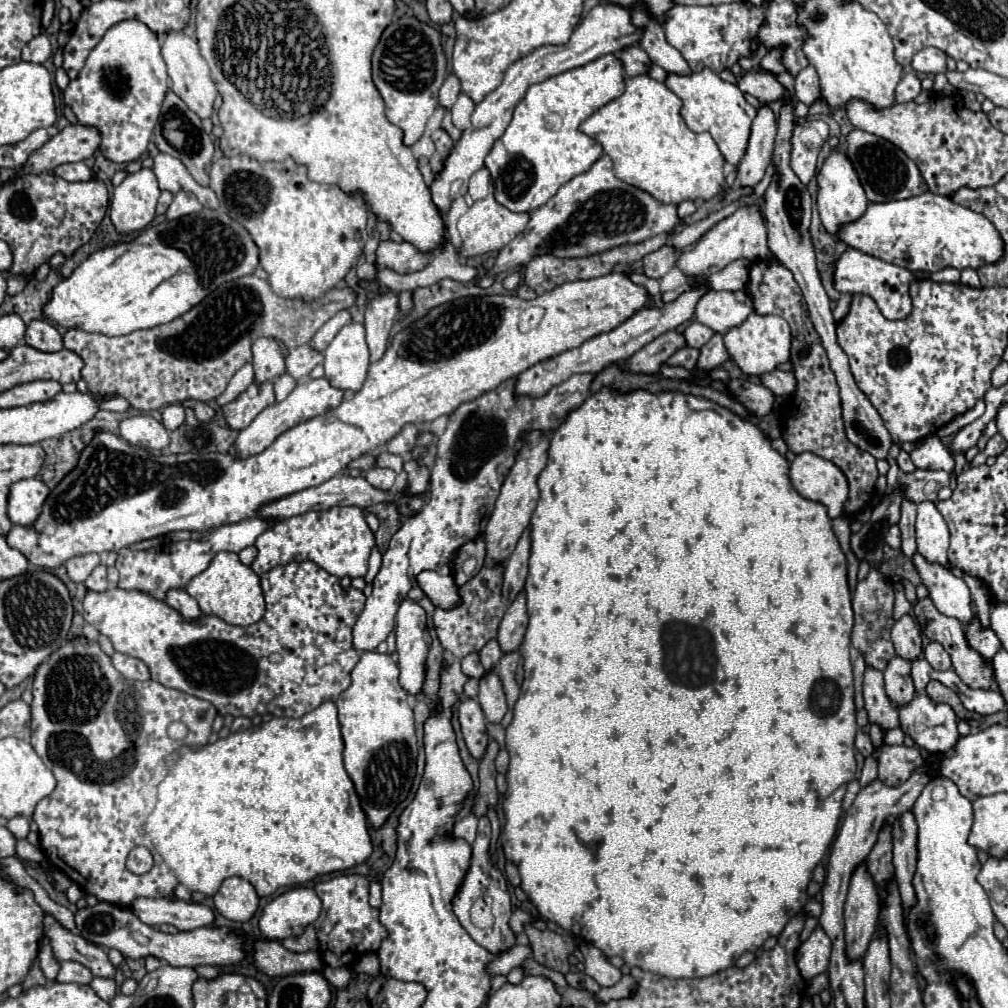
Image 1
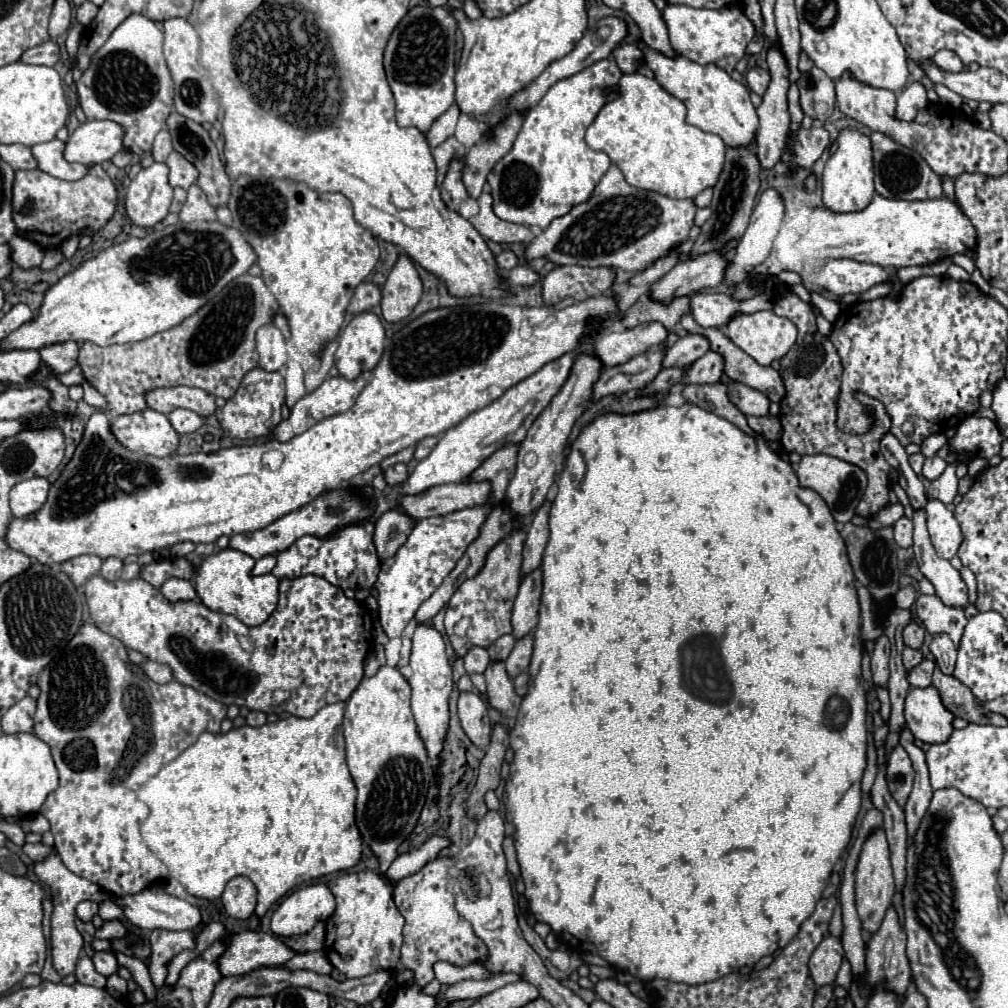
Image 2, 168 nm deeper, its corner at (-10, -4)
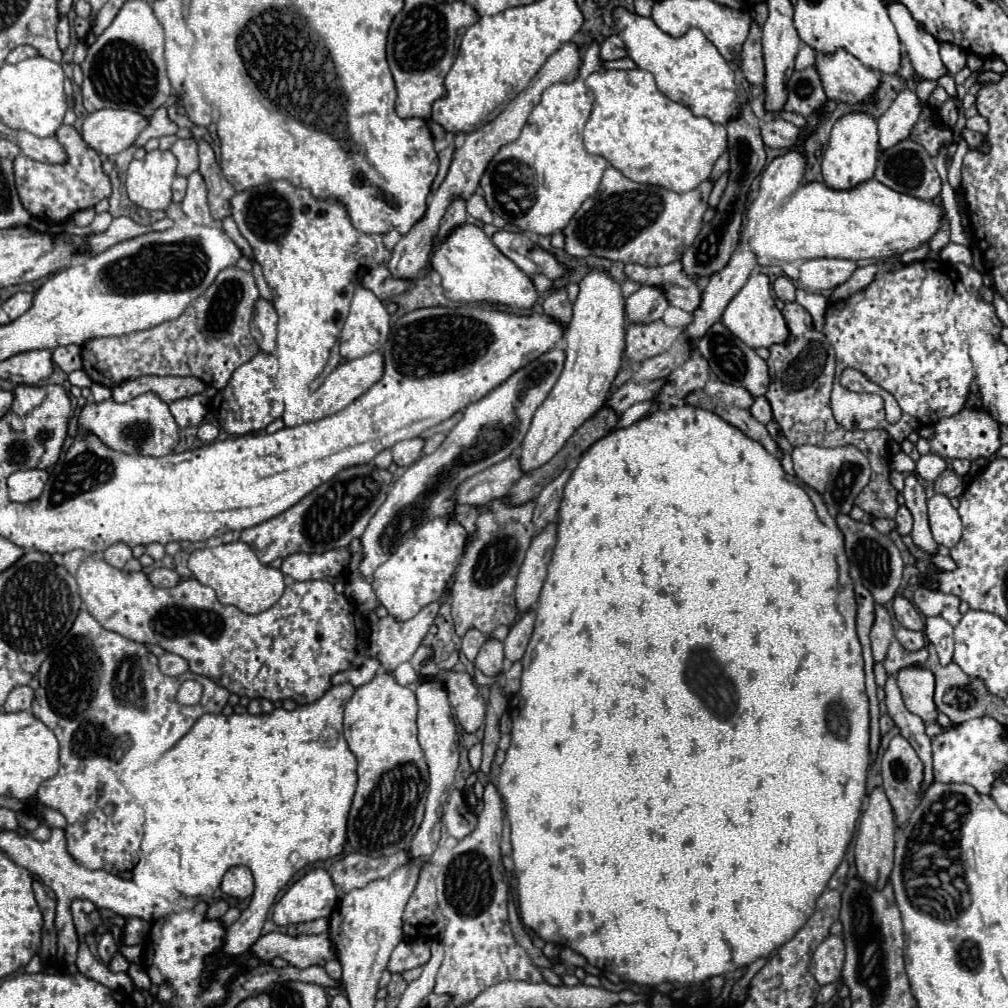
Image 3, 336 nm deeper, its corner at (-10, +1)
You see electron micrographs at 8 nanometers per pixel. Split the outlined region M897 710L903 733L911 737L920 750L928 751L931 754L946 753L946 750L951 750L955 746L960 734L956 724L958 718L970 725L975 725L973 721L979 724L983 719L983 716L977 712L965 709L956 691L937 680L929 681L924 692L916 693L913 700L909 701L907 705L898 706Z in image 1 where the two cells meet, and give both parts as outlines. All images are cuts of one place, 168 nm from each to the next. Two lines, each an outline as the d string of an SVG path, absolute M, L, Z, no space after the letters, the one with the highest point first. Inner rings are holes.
M929 681L928 685L926 685L925 692L933 702L950 705L950 708L953 708L953 712L956 714L957 718L963 719L967 724L975 725L973 721L977 721L976 724L979 724L983 719L983 716L977 714L977 712L971 712L965 709L956 691L950 689L950 687L946 687L940 681Z
M925 691L916 693L913 700L909 701L907 705L898 706L897 710L901 730L915 741L920 750L928 751L931 754L946 753L946 750L951 750L957 743L960 733L956 724L958 718L953 712L953 708L946 703L933 702Z

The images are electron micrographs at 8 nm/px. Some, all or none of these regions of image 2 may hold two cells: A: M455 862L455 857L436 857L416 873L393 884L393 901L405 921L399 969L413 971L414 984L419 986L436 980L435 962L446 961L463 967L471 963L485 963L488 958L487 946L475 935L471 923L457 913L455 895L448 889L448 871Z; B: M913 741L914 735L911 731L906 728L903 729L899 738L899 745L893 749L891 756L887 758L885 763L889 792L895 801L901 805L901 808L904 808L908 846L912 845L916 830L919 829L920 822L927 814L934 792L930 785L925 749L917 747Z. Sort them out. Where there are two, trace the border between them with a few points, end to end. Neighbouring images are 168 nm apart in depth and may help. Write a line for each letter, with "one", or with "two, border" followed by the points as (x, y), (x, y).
A: one
B: two, border (899, 744), (910, 758), (914, 771), (913, 783), (903, 805), (904, 807)

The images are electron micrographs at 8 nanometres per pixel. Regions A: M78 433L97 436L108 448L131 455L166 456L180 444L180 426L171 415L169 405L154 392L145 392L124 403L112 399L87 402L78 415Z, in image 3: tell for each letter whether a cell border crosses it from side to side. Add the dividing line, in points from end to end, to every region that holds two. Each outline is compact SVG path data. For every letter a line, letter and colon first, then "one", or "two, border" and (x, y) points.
A: one

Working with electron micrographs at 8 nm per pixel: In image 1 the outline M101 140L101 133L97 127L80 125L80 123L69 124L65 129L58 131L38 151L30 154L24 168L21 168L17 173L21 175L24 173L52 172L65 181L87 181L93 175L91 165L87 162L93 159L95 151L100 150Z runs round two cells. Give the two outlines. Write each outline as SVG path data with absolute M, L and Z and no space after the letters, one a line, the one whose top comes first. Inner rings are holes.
M69 124L38 151L30 154L24 168L17 173L53 172L57 165L64 163L89 162L95 151L100 150L101 140L97 127Z
M83 161L57 165L52 173L69 182L87 181L93 175L91 165Z

